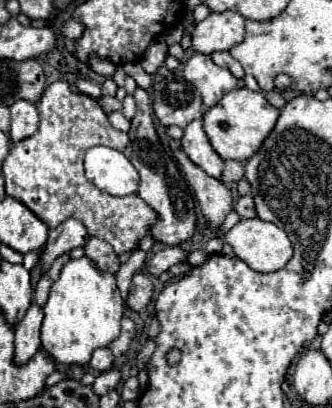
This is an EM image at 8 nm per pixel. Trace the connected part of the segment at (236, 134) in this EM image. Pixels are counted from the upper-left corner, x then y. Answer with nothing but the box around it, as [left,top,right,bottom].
[202,87,280,161]

